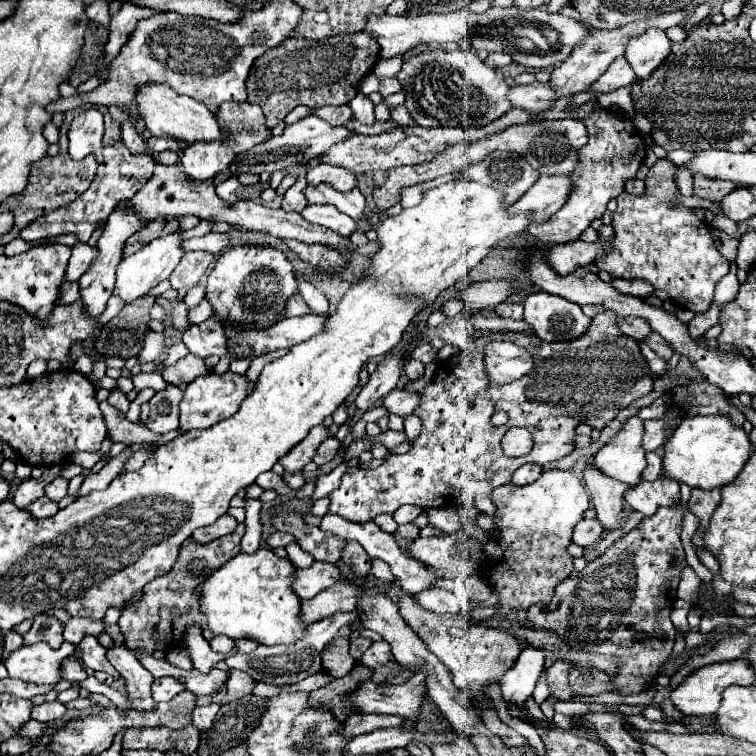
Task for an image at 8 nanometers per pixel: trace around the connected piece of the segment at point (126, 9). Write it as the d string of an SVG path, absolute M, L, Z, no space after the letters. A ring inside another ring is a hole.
M120 6L120 10L112 16L110 32L108 32L108 44L106 44L108 68L110 68L112 56L116 56L120 52L120 48L128 40L128 34L136 28L136 22L142 18L148 18L148 16L152 16L150 10L140 10L136 6Z

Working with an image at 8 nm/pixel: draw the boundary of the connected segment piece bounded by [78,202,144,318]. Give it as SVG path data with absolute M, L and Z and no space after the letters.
M120 202L120 206L110 214L110 218L108 218L108 226L104 228L104 232L102 232L102 236L98 238L98 242L96 242L96 248L98 248L98 256L92 260L92 264L90 264L90 268L82 274L82 278L80 278L80 300L82 300L82 304L84 304L84 312L88 314L88 316L92 316L92 318L98 318L102 312L104 312L104 308L106 308L106 302L108 302L108 298L112 296L112 286L114 286L114 276L116 276L116 266L118 266L118 262L122 260L122 250L124 250L124 240L132 234L132 232L136 232L138 228L142 230L144 228L144 220L140 220L140 218L136 218L136 214L132 214L132 212L126 212L122 206L124 206L126 202Z

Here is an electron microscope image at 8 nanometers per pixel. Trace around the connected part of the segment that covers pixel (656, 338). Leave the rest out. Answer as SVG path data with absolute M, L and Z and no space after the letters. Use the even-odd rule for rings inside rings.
M650 332L644 340L642 340L644 344L648 344L656 354L660 354L664 360L670 360L670 356L672 356L672 350L670 350L670 346L664 342L664 338L660 338L660 334L656 334L656 332Z

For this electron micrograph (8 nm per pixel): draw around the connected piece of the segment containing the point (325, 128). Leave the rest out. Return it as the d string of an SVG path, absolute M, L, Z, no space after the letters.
M308 116L308 118L302 118L302 120L286 126L282 136L272 136L270 140L258 144L258 146L254 146L254 148L250 148L246 152L240 152L236 156L236 160L234 160L234 164L244 162L244 166L250 166L252 174L274 172L274 170L282 170L286 166L292 166L296 162L310 162L312 158L316 158L318 154L328 150L328 146L332 146L336 142L344 142L344 138L348 138L348 136L352 136L352 132L348 132L344 126L332 128L322 118Z

